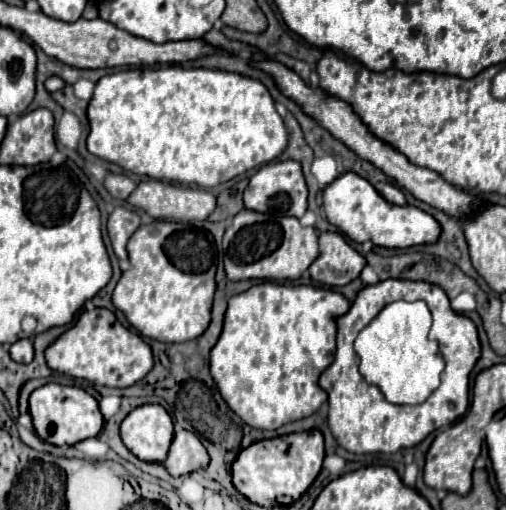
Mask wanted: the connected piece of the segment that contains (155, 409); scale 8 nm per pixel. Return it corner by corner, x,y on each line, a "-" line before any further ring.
161,405
135,407
121,423
125,447
147,463
163,463
173,441
171,415

